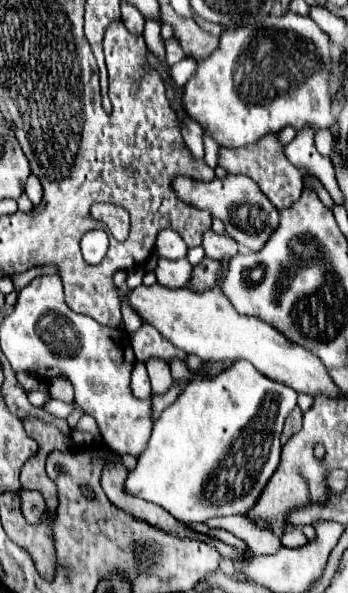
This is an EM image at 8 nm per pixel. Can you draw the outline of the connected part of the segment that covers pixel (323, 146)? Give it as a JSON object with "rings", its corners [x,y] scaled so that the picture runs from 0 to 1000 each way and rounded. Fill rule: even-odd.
{"rings":[[[937,216],[908,219],[908,250],[925,263],[948,263],[954,256],[954,223]]]}

